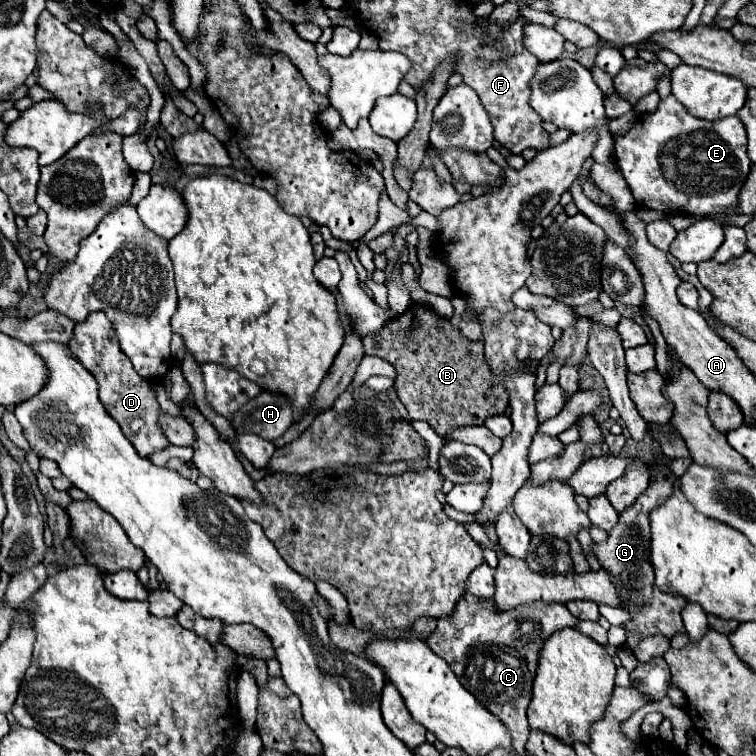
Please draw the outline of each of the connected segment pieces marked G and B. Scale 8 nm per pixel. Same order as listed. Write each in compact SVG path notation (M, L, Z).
M659 456L655 460L661 468L657 470L657 476L649 482L649 488L619 514L617 528L609 532L609 538L603 544L593 544L593 552L599 558L601 566L609 572L613 572L613 582L621 590L621 596L625 598L625 608L631 614L631 620L623 626L627 632L639 632L643 636L653 636L653 634L663 634L663 636L673 636L675 632L683 632L683 620L681 620L681 610L687 604L683 596L677 594L667 594L661 592L655 584L653 578L653 568L649 562L649 512L659 506L663 500L667 500L673 492L673 484L677 478L665 470L663 464L669 462L669 458Z
M421 304L411 306L405 314L401 314L399 318L393 318L389 324L385 324L379 334L365 336L363 346L365 346L367 354L385 358L387 362L391 362L395 366L395 370L397 370L395 392L397 392L399 400L403 402L403 406L407 408L411 420L425 420L441 438L447 438L449 432L463 428L463 426L483 426L489 416L503 414L509 404L509 398L507 398L507 392L505 392L501 380L489 372L489 366L487 366L485 354L483 354L483 344L471 342L469 338L465 338L459 330L455 330L451 326L451 322L447 318L437 316L427 306L421 306Z

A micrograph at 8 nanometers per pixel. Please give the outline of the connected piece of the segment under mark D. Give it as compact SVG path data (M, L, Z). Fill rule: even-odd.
M95 312L85 322L75 324L75 332L69 342L69 348L77 356L77 360L95 376L99 384L99 398L105 410L109 412L109 416L113 416L119 422L123 434L135 446L139 456L147 458L149 454L167 448L169 440L165 440L165 434L157 424L161 408L155 398L155 392L149 388L149 382L133 370L129 358L121 352L117 344L117 336L113 332L113 324L107 320L107 316Z

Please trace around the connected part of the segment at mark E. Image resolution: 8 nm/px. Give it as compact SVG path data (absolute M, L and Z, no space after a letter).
M673 94L661 100L655 112L637 118L627 134L615 138L615 164L629 184L637 204L663 214L727 214L727 208L731 210L733 204L737 204L737 194L751 168L747 156L747 132L737 116L711 122L689 116L685 106Z

